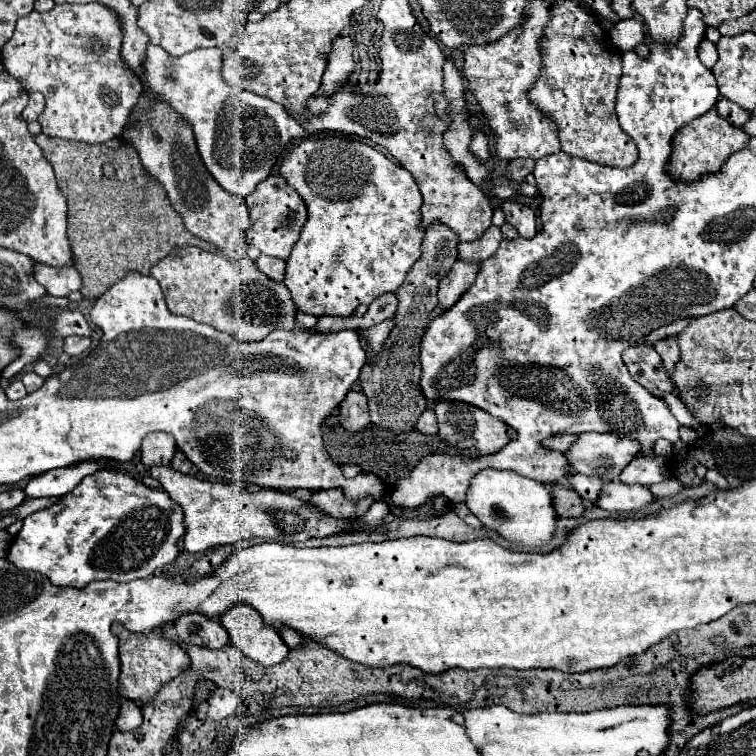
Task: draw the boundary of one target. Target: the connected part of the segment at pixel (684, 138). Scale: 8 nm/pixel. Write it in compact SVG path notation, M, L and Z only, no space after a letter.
M714 105L710 111L706 111L698 119L680 127L680 131L674 135L672 155L666 163L666 171L674 181L688 181L688 183L698 181L704 175L718 173L722 163L726 163L726 159L732 153L746 147L748 141L750 141L750 135L742 135L740 131L724 131L724 119L720 119L716 105Z

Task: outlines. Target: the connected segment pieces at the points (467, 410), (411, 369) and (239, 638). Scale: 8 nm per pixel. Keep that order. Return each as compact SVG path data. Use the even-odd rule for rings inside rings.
M438 401L434 403L434 413L440 425L440 439L458 449L476 449L480 455L490 455L500 451L510 439L506 435L506 423L488 415L486 411L468 405L468 403L454 403L454 401Z
M434 223L426 231L422 241L422 257L408 271L402 287L394 291L398 297L398 309L394 315L394 327L384 343L384 349L360 373L360 387L368 397L370 421L382 429L396 434L410 431L428 407L428 401L420 389L420 339L438 305L438 283L450 273L450 267L458 259L458 243L458 235L440 223Z
M234 603L232 609L220 615L220 623L226 627L230 641L264 667L278 665L286 659L288 647L278 631L270 625L262 625L262 617L250 609L248 603Z

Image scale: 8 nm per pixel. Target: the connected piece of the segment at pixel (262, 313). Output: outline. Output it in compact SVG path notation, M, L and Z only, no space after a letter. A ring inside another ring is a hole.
M182 247L178 251L174 251L172 255L164 257L158 265L154 265L150 275L160 283L162 291L166 295L168 309L174 315L190 317L198 323L206 323L218 331L230 333L240 343L262 341L274 329L290 331L296 327L296 311L298 309L294 307L294 301L290 299L290 291L286 289L286 285L266 277L262 271L258 271L256 263L250 261L248 257L226 259L226 255L208 253L208 251L202 251L200 247Z

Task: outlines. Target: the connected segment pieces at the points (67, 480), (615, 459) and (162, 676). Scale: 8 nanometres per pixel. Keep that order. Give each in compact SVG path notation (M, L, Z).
M78 463L78 467L64 467L62 471L48 471L30 479L26 485L28 497L62 497L72 491L80 479L104 469L104 463Z
M584 433L564 453L576 473L602 481L616 481L620 471L638 453L638 443L612 433Z
M114 623L112 631L120 641L120 687L118 691L122 697L128 697L138 703L148 703L154 699L154 695L160 691L164 683L178 677L190 665L186 651L178 643L166 639L160 629L154 629L150 633L132 633L124 629L120 623Z

